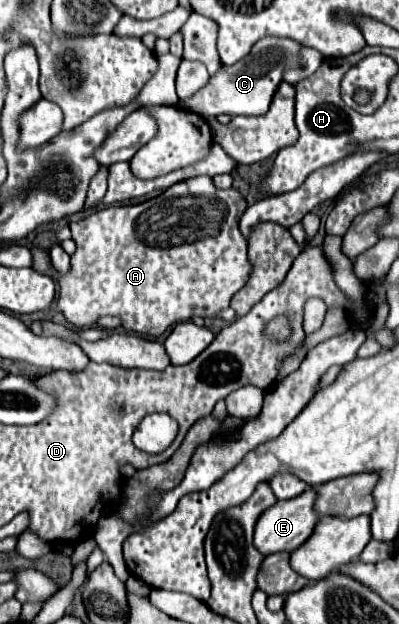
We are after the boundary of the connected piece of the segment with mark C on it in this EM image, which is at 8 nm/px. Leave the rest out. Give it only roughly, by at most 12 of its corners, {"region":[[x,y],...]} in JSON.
{"region":[[261,38],[181,106],[261,116],[301,46]]}

